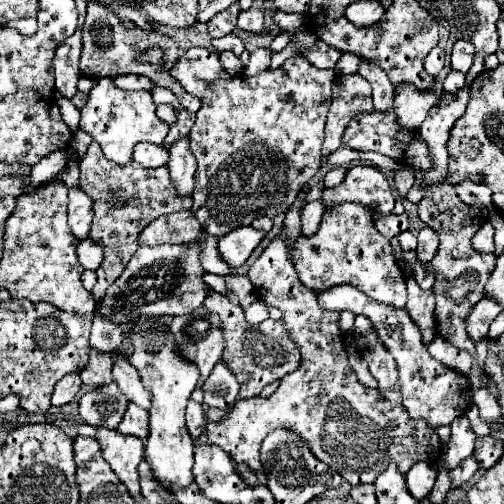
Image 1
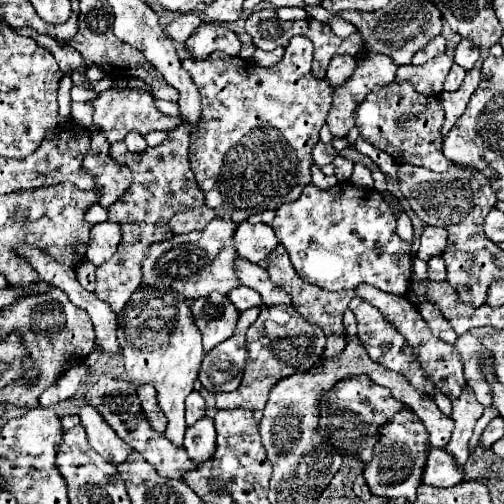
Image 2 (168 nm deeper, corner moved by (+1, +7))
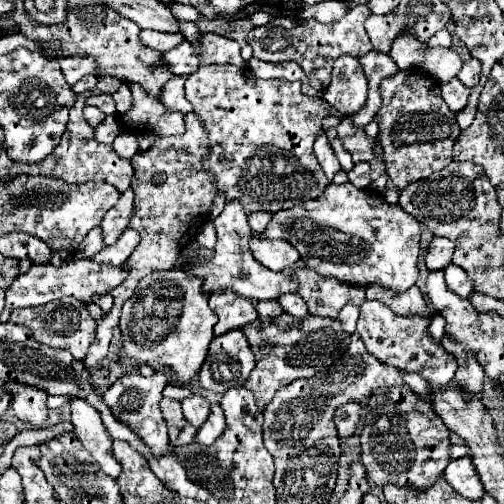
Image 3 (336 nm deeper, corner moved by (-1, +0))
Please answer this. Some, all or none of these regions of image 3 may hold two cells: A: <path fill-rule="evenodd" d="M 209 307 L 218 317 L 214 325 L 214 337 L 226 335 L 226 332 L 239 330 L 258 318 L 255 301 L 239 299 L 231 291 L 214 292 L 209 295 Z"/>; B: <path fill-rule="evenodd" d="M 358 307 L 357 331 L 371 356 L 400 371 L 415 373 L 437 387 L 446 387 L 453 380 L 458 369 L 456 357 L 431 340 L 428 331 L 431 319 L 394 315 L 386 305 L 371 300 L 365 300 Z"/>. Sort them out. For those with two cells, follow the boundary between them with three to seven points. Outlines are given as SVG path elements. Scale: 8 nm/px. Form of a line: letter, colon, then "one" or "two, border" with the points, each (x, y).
A: one
B: one

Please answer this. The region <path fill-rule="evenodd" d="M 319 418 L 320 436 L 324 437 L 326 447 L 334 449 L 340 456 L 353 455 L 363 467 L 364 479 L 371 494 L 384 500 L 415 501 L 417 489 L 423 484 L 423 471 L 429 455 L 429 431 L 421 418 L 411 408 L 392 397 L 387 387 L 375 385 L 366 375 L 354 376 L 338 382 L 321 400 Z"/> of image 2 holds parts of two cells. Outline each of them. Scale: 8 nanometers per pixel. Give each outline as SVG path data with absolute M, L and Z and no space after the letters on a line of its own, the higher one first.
M366 375L350 377L338 382L321 400L320 436L324 437L328 449L336 450L340 456L353 455L361 464L368 464L383 425L404 407L403 402L392 397L387 387L375 385Z
M404 407L387 420L379 432L379 441L374 446L372 460L363 467L364 479L371 494L384 500L415 501L417 489L423 484L423 471L429 455L429 431L421 418L409 407Z

